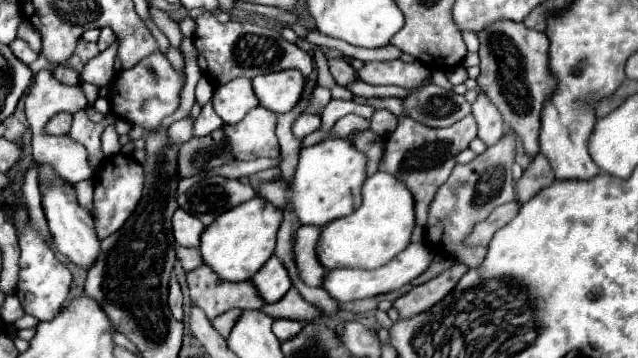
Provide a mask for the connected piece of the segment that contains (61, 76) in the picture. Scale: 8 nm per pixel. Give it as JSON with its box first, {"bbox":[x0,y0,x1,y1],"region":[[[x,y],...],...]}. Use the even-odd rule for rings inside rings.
{"bbox":[52,66,80,86],"region":[[[56,66],[56,68],[52,70],[52,74],[54,74],[54,78],[60,80],[62,84],[68,84],[68,86],[76,86],[76,84],[80,84],[78,74],[76,74],[72,68],[68,68],[68,66]]]}

